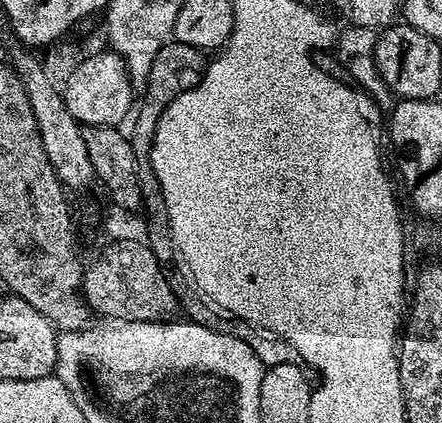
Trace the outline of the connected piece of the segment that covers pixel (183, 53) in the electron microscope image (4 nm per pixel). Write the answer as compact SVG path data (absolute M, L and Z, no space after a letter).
M171 40L156 52L156 60L152 60L152 68L146 77L146 85L141 91L142 106L150 114L133 115L134 127L128 130L128 137L132 144L132 152L138 161L138 180L142 183L147 195L159 193L158 181L154 175L154 169L150 167L150 145L154 143L154 133L158 127L158 115L164 113L168 104L176 96L180 96L186 90L191 90L202 78L202 71L206 69L207 55L201 49L182 43L179 40Z

